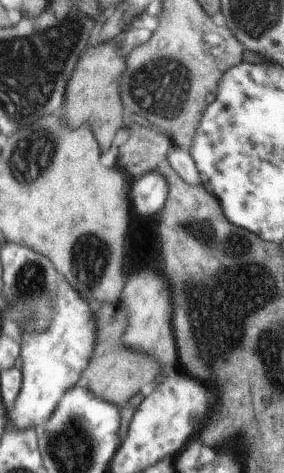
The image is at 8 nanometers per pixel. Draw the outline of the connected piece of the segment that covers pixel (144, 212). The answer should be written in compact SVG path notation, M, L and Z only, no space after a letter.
M156 169L149 170L136 181L132 191L137 216L156 216L156 212L163 208L167 196L166 177Z

